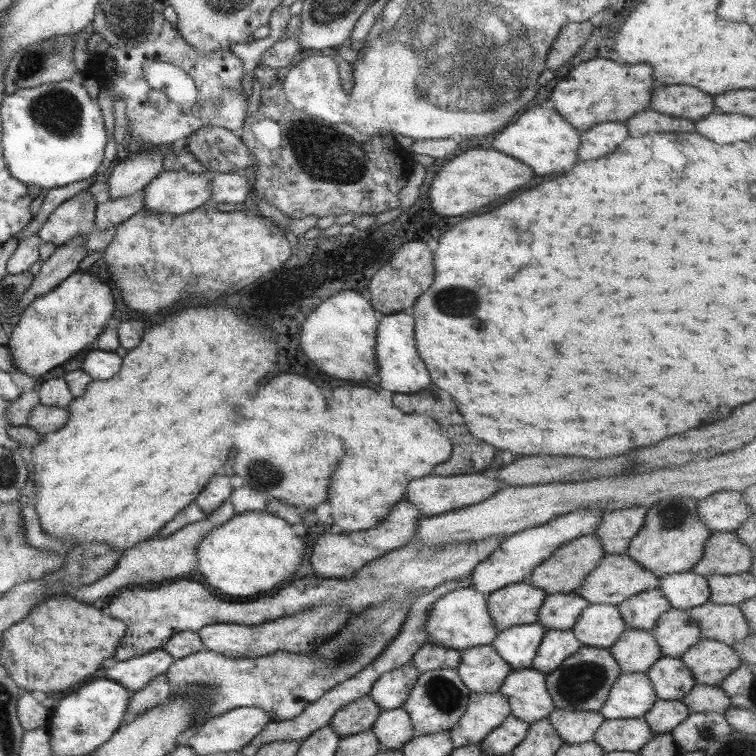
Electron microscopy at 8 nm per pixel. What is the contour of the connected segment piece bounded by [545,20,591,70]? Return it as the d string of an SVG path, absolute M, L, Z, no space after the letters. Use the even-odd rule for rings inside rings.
M567 22L567 26L563 26L563 30L559 30L559 36L553 40L549 54L547 54L545 68L549 70L557 70L559 66L563 66L589 38L591 32L591 22Z

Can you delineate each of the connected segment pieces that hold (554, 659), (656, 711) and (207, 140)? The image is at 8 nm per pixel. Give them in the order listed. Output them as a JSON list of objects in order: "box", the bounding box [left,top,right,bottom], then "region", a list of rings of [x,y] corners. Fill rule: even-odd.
[{"box":[531,629,582,675],"region":[[[547,629],[537,647],[531,667],[541,674],[547,675],[555,670],[564,658],[571,656],[582,644],[575,638],[571,629]]]},{"box":[643,699,689,735],"region":[[[657,699],[643,719],[653,735],[663,734],[671,732],[689,713],[682,701]]]},{"box":[187,126,252,173],"region":[[[203,126],[187,137],[187,152],[207,171],[235,173],[251,163],[252,155],[239,137],[219,126]]]}]

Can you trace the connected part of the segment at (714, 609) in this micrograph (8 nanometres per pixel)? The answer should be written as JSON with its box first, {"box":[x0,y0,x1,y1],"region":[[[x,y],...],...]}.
{"box":[686,604,751,646],"region":[[[701,604],[686,610],[699,627],[701,638],[713,639],[727,646],[751,634],[738,605]]]}

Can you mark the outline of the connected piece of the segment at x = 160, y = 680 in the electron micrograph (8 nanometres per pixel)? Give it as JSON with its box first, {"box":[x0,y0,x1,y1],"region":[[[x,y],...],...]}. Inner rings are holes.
{"box":[122,674,171,724],"region":[[[165,674],[153,677],[142,690],[130,692],[125,715],[122,718],[123,724],[130,723],[135,715],[163,704],[171,696],[170,686]]]}

